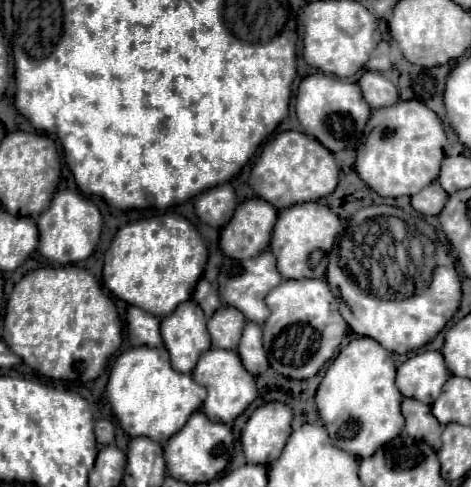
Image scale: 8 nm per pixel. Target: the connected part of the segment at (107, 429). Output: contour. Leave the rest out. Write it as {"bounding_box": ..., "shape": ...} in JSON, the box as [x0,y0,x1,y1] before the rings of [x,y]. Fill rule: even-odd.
{"bounding_box":[95,419,115,445],"shape":[[[107,419],[97,421],[97,423],[95,423],[95,437],[97,437],[97,443],[99,443],[99,445],[109,445],[109,443],[113,443],[113,437],[115,437],[115,433],[113,433],[113,423],[107,421]]]}

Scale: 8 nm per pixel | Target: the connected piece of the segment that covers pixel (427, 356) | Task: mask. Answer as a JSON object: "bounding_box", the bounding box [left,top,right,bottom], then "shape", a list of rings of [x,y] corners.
{"bounding_box":[397,351,449,405],"shape":[[[423,351],[409,357],[397,369],[397,387],[403,397],[417,399],[421,403],[431,405],[445,381],[449,379],[449,371],[439,351]]]}

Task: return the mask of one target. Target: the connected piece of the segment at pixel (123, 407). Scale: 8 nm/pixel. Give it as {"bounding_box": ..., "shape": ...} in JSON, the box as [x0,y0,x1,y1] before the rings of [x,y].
{"bounding_box":[107,347,205,443],"shape":[[[131,347],[113,361],[107,383],[107,401],[127,435],[165,443],[181,425],[185,425],[189,415],[201,407],[205,389],[201,389],[191,375],[179,373],[169,365],[165,347]]]}

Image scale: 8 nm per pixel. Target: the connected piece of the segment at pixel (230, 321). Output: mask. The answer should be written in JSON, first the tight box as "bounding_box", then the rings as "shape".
{"bounding_box":[207,305,245,349],"shape":[[[227,305],[219,307],[217,313],[213,313],[213,317],[207,321],[211,345],[219,349],[237,349],[243,325],[245,325],[245,317],[239,309]]]}

